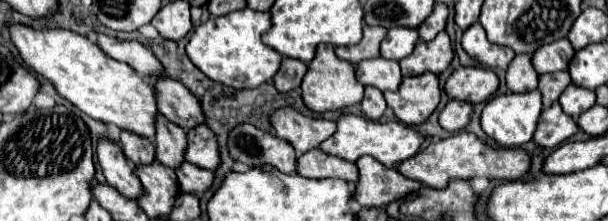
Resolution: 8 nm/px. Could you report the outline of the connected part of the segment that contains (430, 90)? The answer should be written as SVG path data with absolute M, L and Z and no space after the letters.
M434 73L404 77L398 91L384 93L388 107L406 125L424 123L440 103L440 83Z

